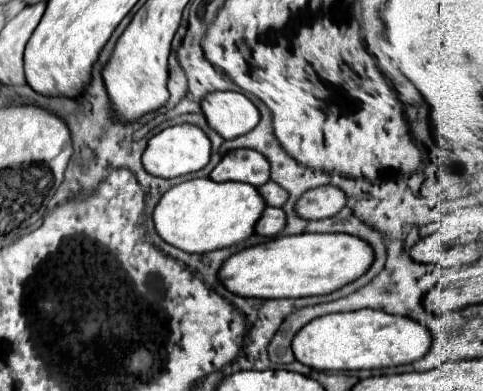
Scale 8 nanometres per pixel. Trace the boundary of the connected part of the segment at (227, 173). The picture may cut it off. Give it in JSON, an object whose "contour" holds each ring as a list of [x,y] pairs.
{"contour":[[[251,148],[231,150],[223,156],[223,160],[209,174],[209,178],[215,182],[227,182],[227,180],[247,182],[259,188],[271,178],[271,164],[263,154]]]}

